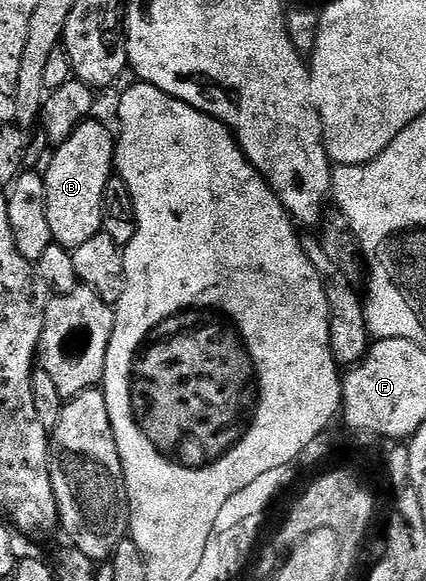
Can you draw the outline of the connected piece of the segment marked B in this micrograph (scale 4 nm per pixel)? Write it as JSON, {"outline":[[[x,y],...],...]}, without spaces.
{"outline":[[[90,119],[75,127],[73,134],[52,153],[43,169],[47,187],[47,223],[54,242],[72,251],[102,232],[103,190],[115,173],[115,137],[109,134],[107,126],[100,125],[97,119]]]}

